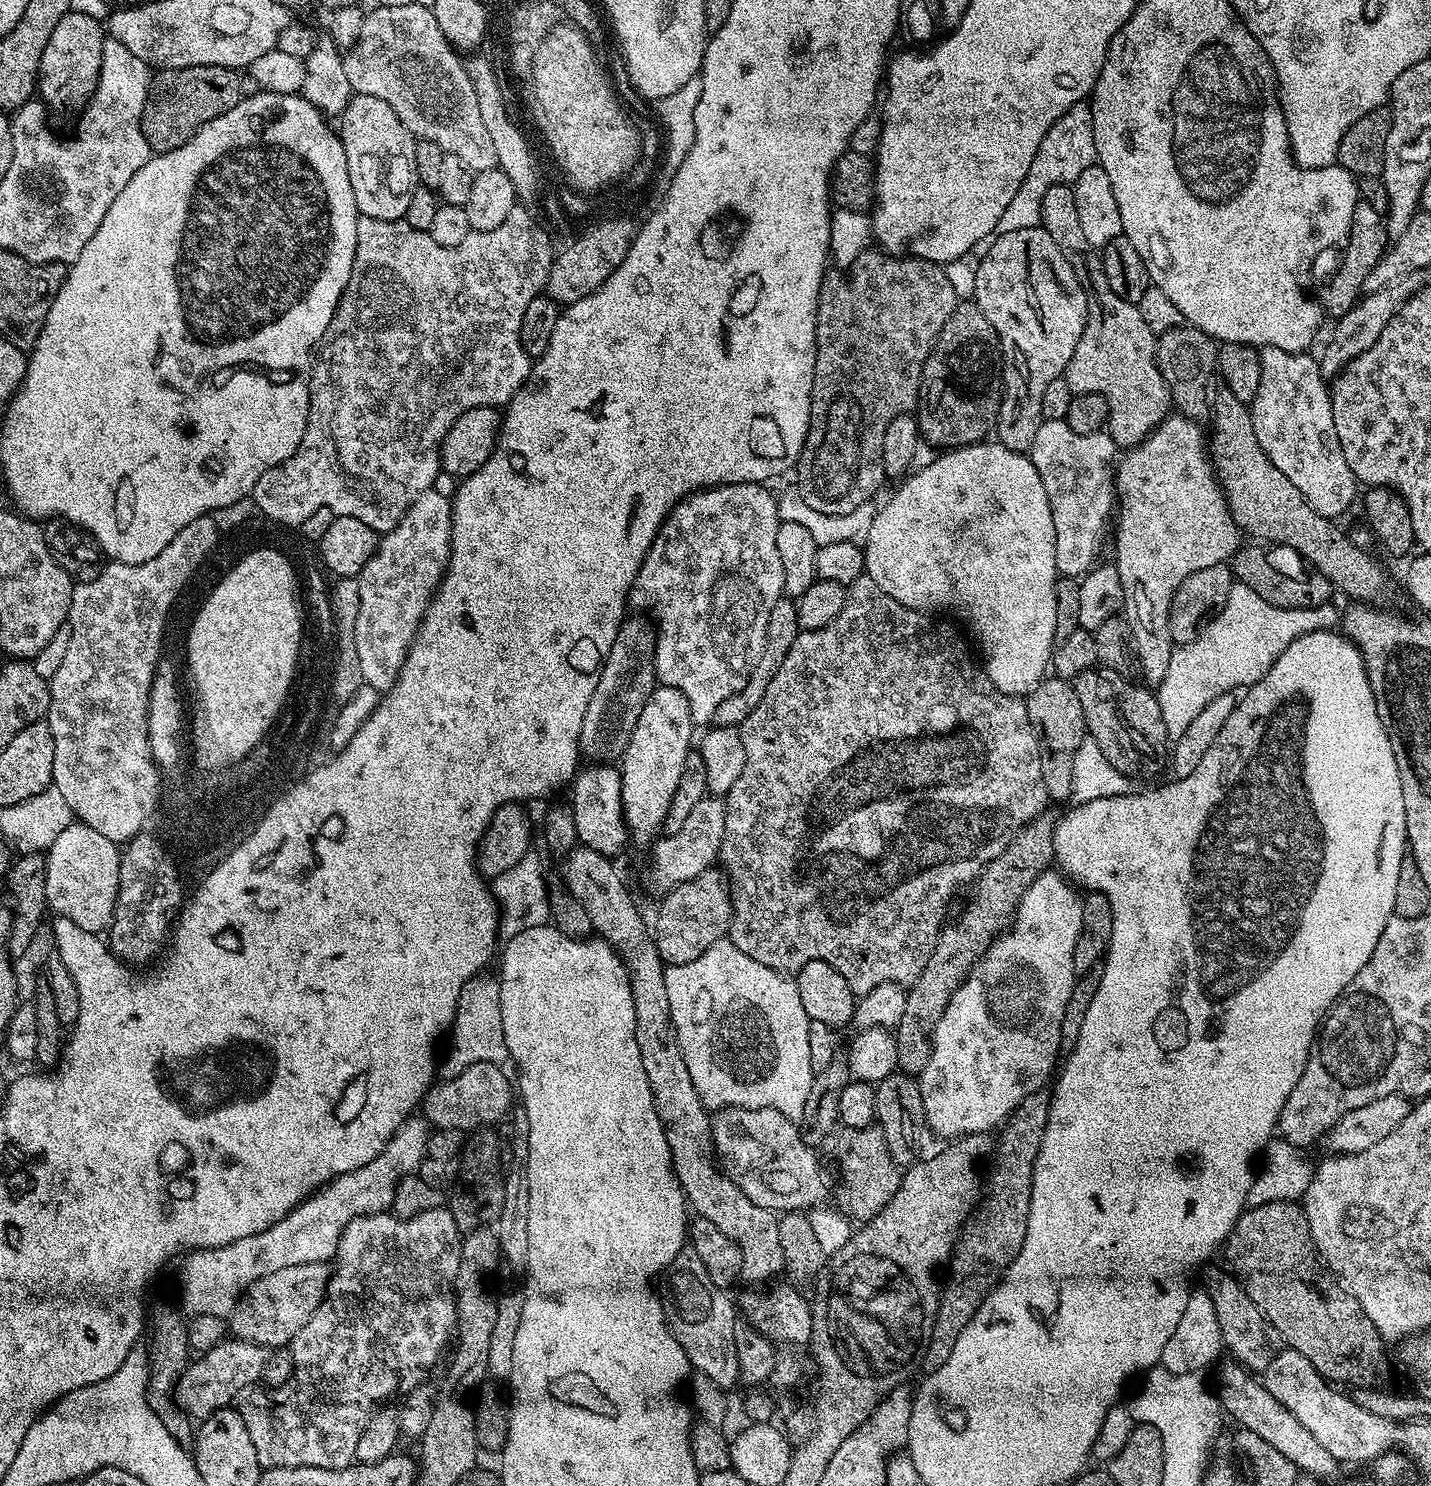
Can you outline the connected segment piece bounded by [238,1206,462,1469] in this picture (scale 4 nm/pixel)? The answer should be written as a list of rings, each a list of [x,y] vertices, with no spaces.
[[[447,1207],[426,1210],[426,1214],[418,1214],[409,1220],[403,1220],[393,1216],[391,1211],[379,1212],[373,1216],[359,1216],[351,1220],[340,1239],[340,1245],[336,1248],[334,1257],[334,1271],[328,1282],[328,1292],[324,1300],[314,1310],[310,1322],[298,1330],[298,1334],[292,1339],[290,1349],[294,1358],[294,1374],[290,1382],[286,1382],[277,1388],[267,1390],[253,1390],[244,1388],[238,1397],[238,1411],[242,1414],[242,1422],[246,1422],[246,1430],[250,1430],[250,1439],[254,1441],[254,1450],[258,1454],[258,1462],[261,1469],[277,1468],[278,1466],[318,1466],[319,1468],[346,1468],[356,1460],[356,1447],[358,1440],[366,1430],[366,1426],[372,1421],[374,1413],[396,1391],[401,1394],[409,1389],[419,1388],[425,1383],[424,1375],[440,1360],[440,1355],[449,1347],[456,1327],[456,1298],[454,1284],[450,1274],[455,1274],[460,1261],[460,1242],[462,1233],[460,1227],[454,1222],[451,1212]]]

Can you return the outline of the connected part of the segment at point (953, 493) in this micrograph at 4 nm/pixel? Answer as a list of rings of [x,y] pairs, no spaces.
[[[999,442],[988,443],[969,444],[966,448],[954,448],[937,455],[936,460],[930,463],[930,466],[913,471],[903,481],[905,484],[884,505],[881,503],[877,507],[876,517],[870,526],[870,538],[866,538],[866,542],[862,546],[864,571],[867,576],[874,578],[878,590],[890,594],[890,598],[902,602],[902,606],[927,610],[932,614],[953,612],[972,631],[972,636],[976,639],[981,654],[984,655],[982,667],[990,678],[990,682],[994,682],[994,686],[998,686],[998,690],[1002,690],[1002,694],[1024,698],[1039,686],[1041,680],[1045,679],[1052,663],[1052,650],[1056,644],[1054,612],[1056,610],[1058,573],[1054,562],[1054,550],[1056,549],[1054,518],[1050,514],[1046,486],[1042,486],[1042,478],[1038,478],[1038,470],[1032,465],[1031,459],[1023,452],[1003,448]]]

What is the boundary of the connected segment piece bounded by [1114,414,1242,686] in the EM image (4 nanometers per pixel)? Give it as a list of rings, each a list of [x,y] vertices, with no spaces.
[[[1168,415],[1144,441],[1127,449],[1119,457],[1114,469],[1114,479],[1115,495],[1124,499],[1121,504],[1119,501],[1118,511],[1114,516],[1117,528],[1114,563],[1118,578],[1122,578],[1124,590],[1122,614],[1130,622],[1130,630],[1134,630],[1134,646],[1143,683],[1158,686],[1162,678],[1166,678],[1166,670],[1170,670],[1174,645],[1168,623],[1172,613],[1172,599],[1178,586],[1182,586],[1182,582],[1186,582],[1190,574],[1206,566],[1231,561],[1241,551],[1242,533],[1230,514],[1224,500],[1224,490],[1216,479],[1206,447],[1206,433],[1200,425],[1184,416]]]

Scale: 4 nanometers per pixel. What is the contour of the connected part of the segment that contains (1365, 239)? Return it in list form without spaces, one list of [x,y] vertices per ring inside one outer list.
[[[1361,198],[1357,199],[1354,206],[1354,218],[1350,218],[1348,238],[1342,245],[1344,257],[1341,258],[1332,281],[1325,286],[1324,293],[1318,296],[1319,303],[1327,315],[1329,312],[1332,318],[1339,318],[1356,305],[1356,301],[1362,295],[1366,277],[1370,274],[1370,270],[1374,270],[1374,266],[1378,266],[1378,262],[1384,257],[1389,247],[1390,237],[1385,213],[1374,210],[1373,206],[1368,205]]]

